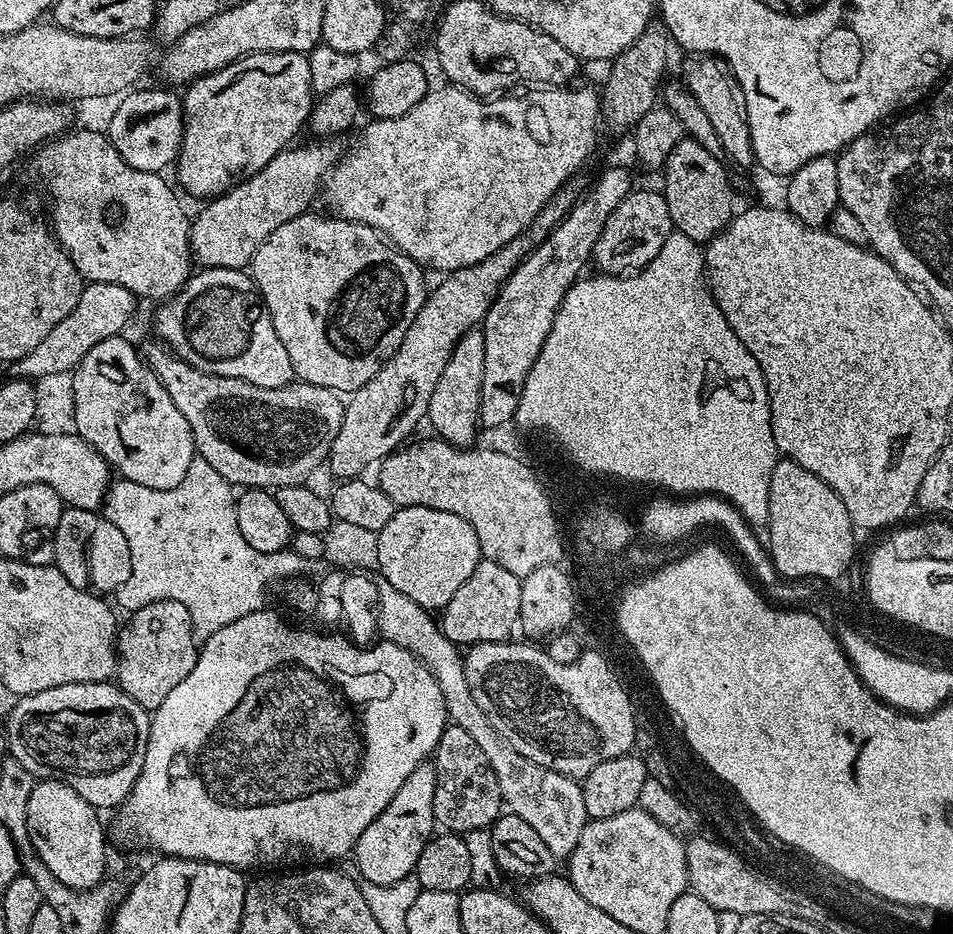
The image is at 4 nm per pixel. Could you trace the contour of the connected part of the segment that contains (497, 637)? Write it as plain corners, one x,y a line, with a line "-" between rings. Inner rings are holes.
481,559
478,566
474,566
474,574
462,582
462,586
454,593
454,598
439,613
438,623
441,630
458,646
471,646
474,644
503,644
513,639
512,631
516,632
519,622
519,602
521,601
521,577
510,574
506,566
498,566
498,562

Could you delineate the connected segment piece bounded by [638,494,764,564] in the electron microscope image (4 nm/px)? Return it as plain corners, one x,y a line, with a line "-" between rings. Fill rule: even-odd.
656,494
651,497
647,502
652,505
652,508
649,508
645,503
643,506
648,509
648,516
638,516
638,526
640,526
640,532
648,540
657,540
660,544
672,544
675,540
684,540
687,538
691,532
696,532
699,528
721,528
722,531
728,535
728,540
733,544
734,547
740,551
739,559
746,563
752,563
756,554
763,553
762,540
758,537
757,529
753,528
752,525
746,522
746,518
734,507
734,505
729,504
727,500
713,496
711,494
696,494
691,498
677,498
672,494

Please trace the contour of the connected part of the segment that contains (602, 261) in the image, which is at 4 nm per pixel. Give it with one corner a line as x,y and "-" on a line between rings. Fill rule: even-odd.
633,190
626,199
618,202
616,209
606,218
606,226
602,234
598,234
598,242
594,242
591,263
597,264
600,267
597,269
606,276
626,276
639,272
641,268
648,267
673,231
663,191

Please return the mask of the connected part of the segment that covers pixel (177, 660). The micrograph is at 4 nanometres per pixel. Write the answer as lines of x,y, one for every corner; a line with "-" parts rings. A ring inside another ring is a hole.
150,602
150,606
142,606
142,610
131,613
129,620
132,621
118,632
118,687
143,708
154,710
162,706
170,690
194,670
198,637
192,630
190,610
186,610
182,602

